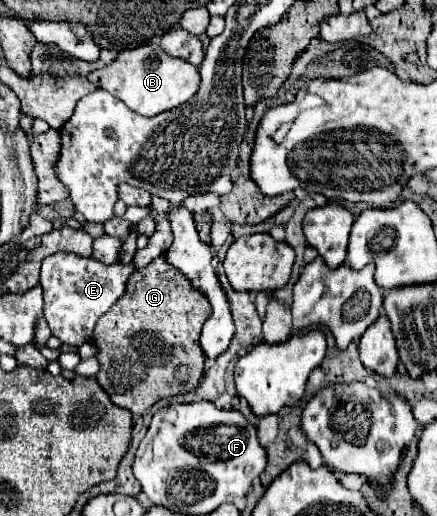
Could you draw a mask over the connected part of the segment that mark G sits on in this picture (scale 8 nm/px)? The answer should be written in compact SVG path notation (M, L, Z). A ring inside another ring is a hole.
M165 255L153 259L147 267L135 271L127 281L125 295L115 301L115 305L103 313L95 325L93 343L99 349L97 359L101 369L97 373L99 385L109 387L109 397L117 407L125 407L129 411L145 411L145 399L167 399L173 395L181 395L181 383L187 383L187 393L193 391L203 373L203 351L199 349L199 333L207 317L211 315L211 305L199 289L191 285L187 277L179 269L167 263Z

